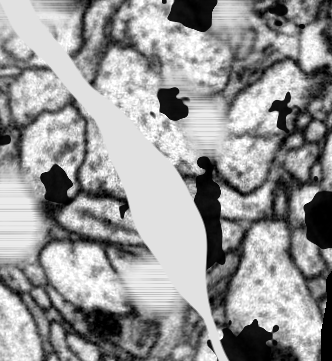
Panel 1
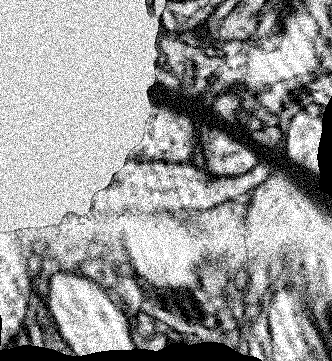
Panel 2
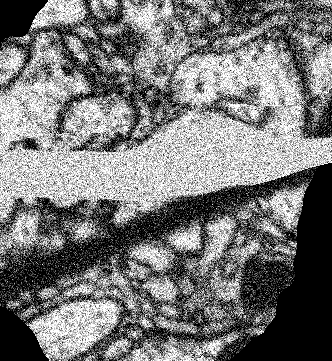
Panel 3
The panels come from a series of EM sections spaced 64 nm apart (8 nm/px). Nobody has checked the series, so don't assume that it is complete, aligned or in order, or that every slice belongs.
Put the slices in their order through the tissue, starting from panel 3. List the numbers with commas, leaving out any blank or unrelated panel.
3, 2, 1

